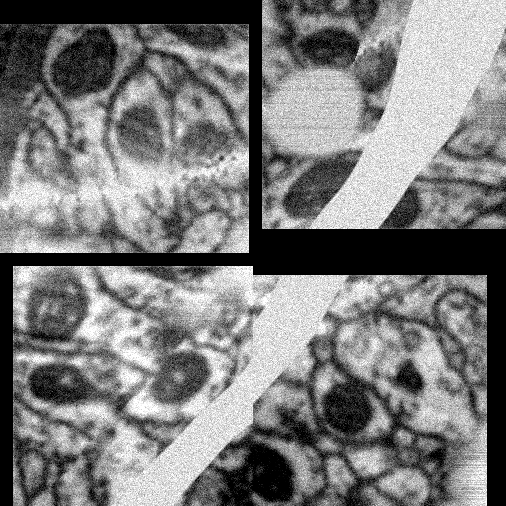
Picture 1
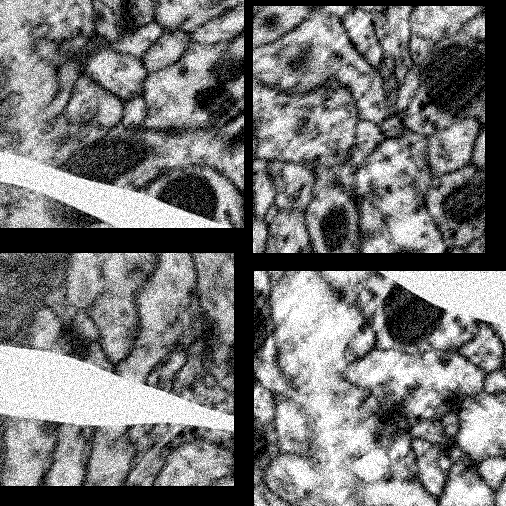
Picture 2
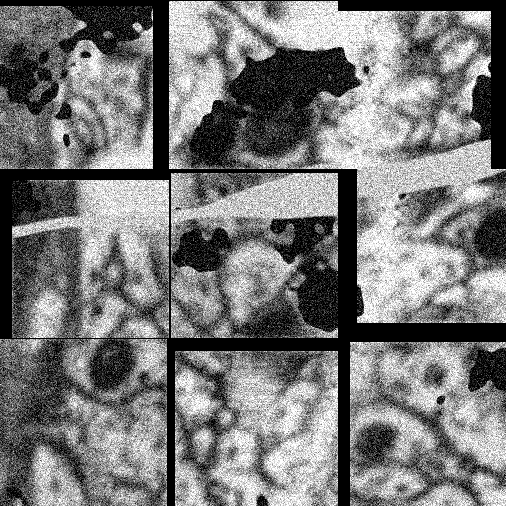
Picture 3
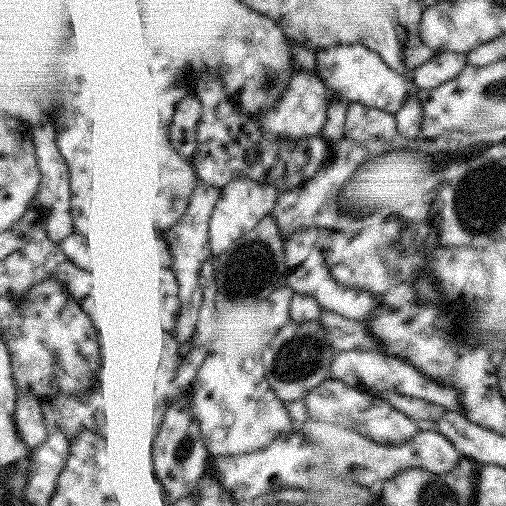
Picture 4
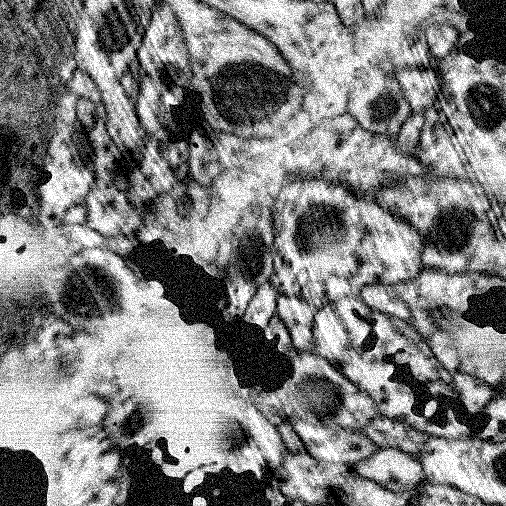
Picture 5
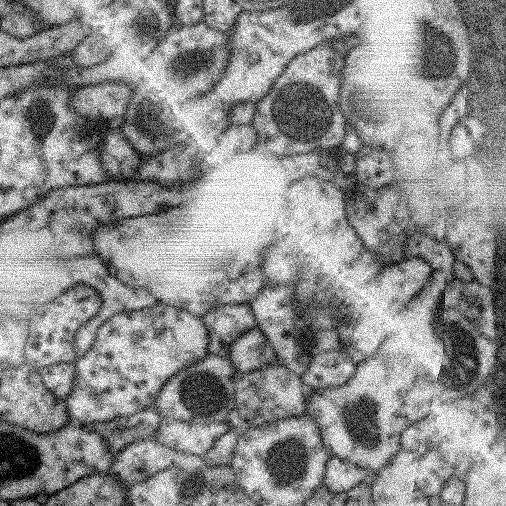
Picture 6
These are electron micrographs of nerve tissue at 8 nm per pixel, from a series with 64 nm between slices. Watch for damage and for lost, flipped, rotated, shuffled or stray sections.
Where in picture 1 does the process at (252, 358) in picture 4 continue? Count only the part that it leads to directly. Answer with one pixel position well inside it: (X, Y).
(269, 473)

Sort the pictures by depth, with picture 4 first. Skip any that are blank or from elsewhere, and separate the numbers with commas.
4, 2, 3, 5, 6, 1

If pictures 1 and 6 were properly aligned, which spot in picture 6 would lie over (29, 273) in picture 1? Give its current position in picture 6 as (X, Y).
(480, 329)

